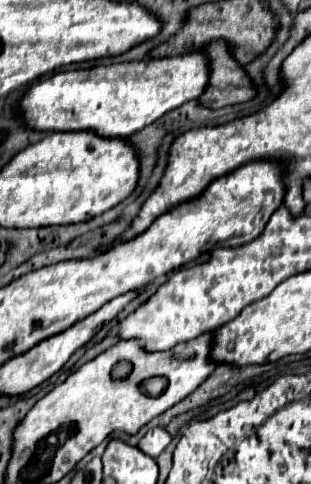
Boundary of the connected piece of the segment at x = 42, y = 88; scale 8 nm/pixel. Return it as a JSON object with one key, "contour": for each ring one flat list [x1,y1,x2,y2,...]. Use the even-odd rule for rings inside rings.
{"contour":[[207,54,143,58,109,66,57,72,33,84,19,102,23,120,35,130,95,130,107,138,129,138,163,114,197,100,207,88]]}

